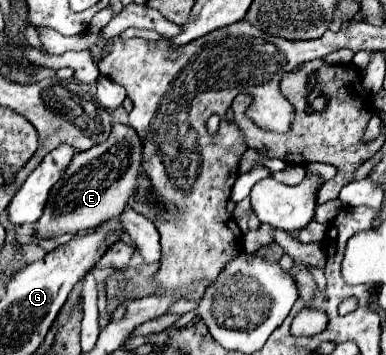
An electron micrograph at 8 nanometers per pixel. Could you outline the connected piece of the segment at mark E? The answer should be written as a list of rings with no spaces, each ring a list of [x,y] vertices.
[[[114,124],[112,134],[106,142],[96,144],[90,150],[78,152],[72,158],[68,170],[50,192],[44,214],[36,222],[36,234],[40,238],[66,232],[76,234],[80,230],[98,226],[104,220],[116,218],[128,204],[130,196],[134,196],[140,172],[142,144],[136,130],[132,130],[132,126],[126,124]]]

